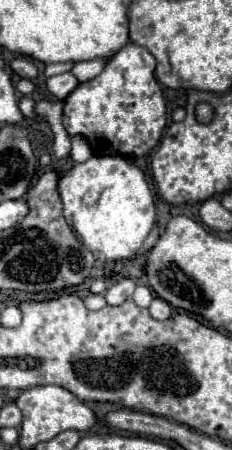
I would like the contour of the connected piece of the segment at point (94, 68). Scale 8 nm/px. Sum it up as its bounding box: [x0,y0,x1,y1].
[72,57,108,83]

